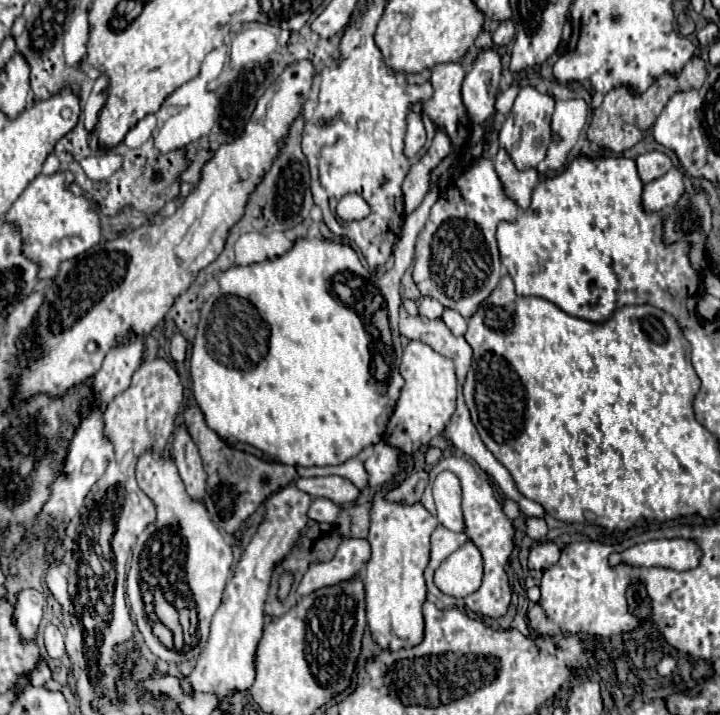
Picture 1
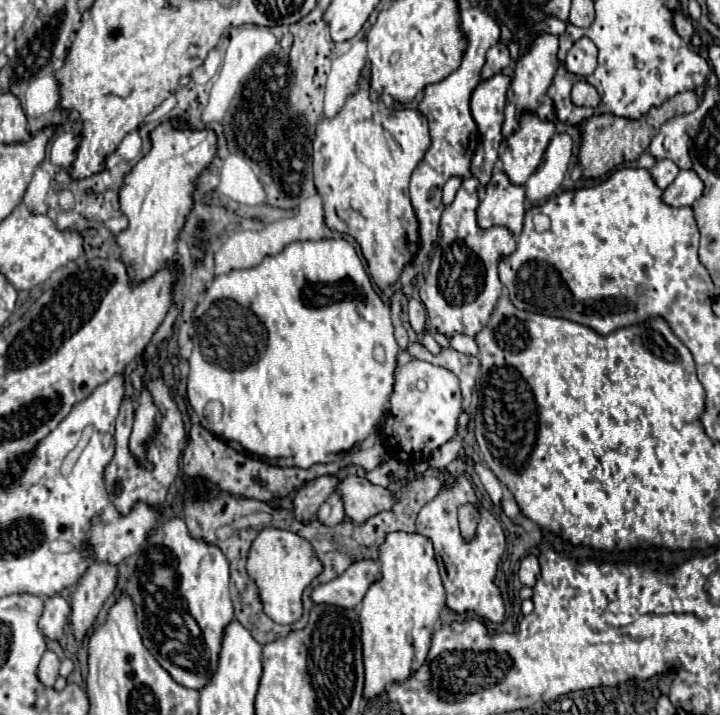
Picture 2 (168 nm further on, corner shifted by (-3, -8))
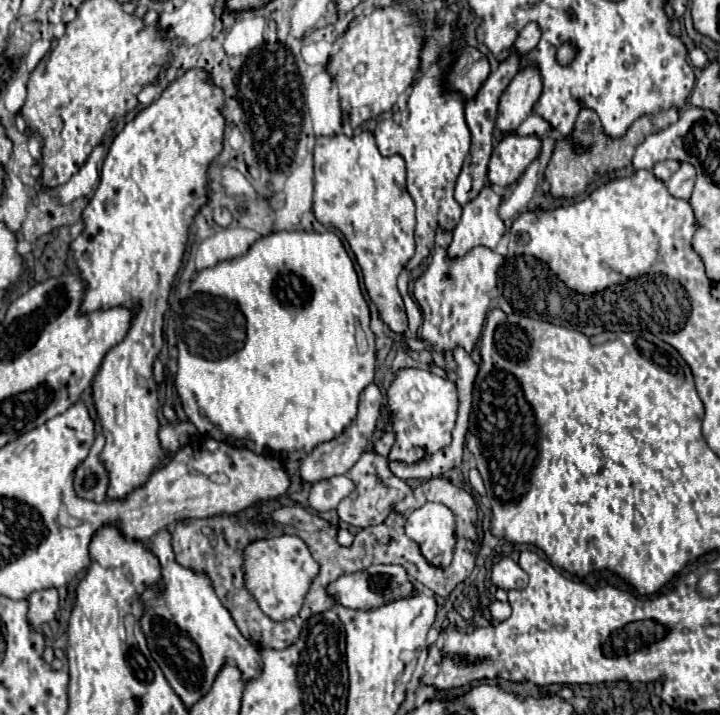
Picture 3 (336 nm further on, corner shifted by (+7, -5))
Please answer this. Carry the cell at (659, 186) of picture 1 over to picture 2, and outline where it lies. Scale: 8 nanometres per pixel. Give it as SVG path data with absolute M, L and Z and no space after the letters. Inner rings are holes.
M680 170L676 180L664 190L664 202L670 206L692 206L704 192L704 184L694 170Z

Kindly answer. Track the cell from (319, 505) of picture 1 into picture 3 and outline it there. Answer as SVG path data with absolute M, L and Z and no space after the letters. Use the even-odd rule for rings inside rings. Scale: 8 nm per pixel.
M338 475L326 481L318 481L310 489L310 507L318 513L332 511L338 507L338 503L350 495L354 489L354 483L346 475Z

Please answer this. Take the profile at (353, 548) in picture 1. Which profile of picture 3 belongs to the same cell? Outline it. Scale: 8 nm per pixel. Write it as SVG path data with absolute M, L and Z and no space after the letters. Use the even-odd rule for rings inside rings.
M372 565L366 567L364 571L356 571L352 575L342 575L340 579L332 581L326 587L330 597L336 597L336 603L342 607L350 607L350 609L372 609L372 607L380 607L388 601L394 601L398 597L406 597L410 593L414 593L414 585L408 581L404 567L400 565Z

